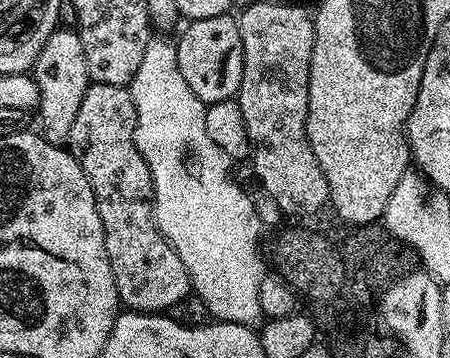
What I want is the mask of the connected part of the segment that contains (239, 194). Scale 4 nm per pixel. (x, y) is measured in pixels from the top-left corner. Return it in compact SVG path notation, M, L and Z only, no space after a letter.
M163 35L150 40L145 47L144 59L129 84L137 111L135 142L147 160L155 188L155 222L173 251L181 255L181 263L185 263L185 271L189 271L193 293L204 301L208 314L217 321L255 327L263 317L259 292L265 275L259 250L261 224L255 202L252 194L247 194L231 178L231 158L217 147L217 143L213 143L213 139L209 139L209 131L205 131L207 105L189 91L189 83L185 83L185 75L181 75L181 67L177 63L175 46L174 40L166 41Z

